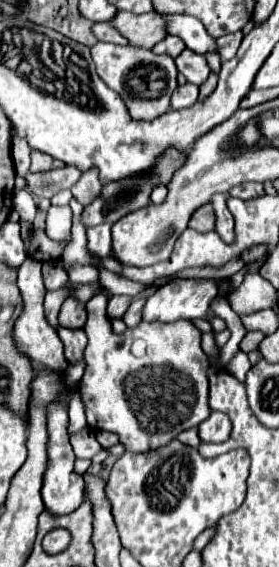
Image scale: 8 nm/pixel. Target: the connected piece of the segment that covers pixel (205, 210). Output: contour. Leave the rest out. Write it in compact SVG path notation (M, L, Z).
M206 203L198 211L194 211L194 215L190 217L188 227L194 229L194 231L212 231L214 229L214 211L212 211L212 205Z

